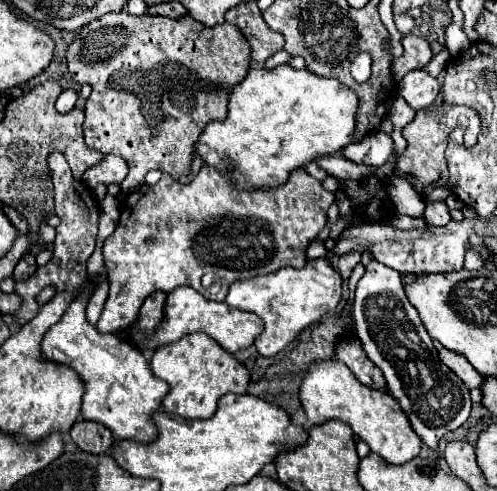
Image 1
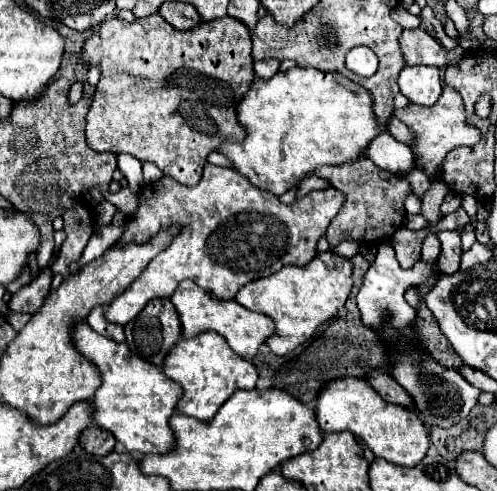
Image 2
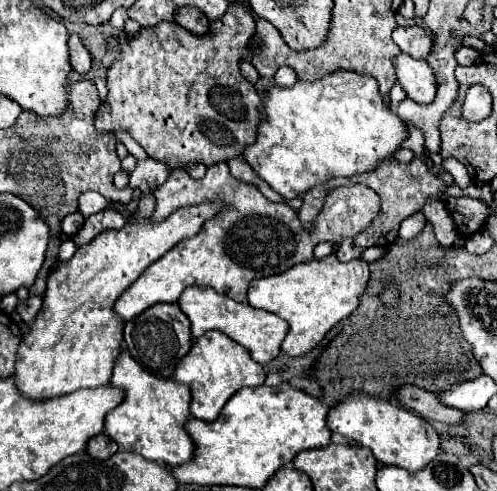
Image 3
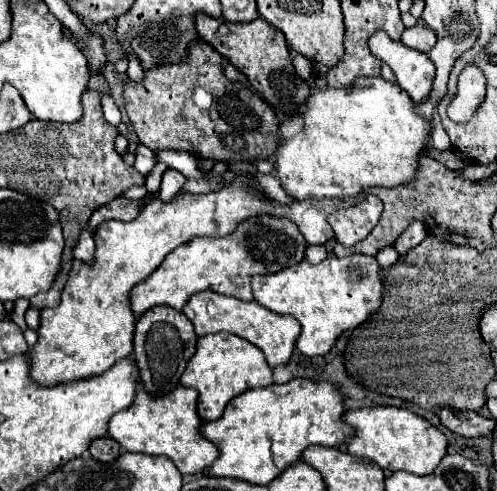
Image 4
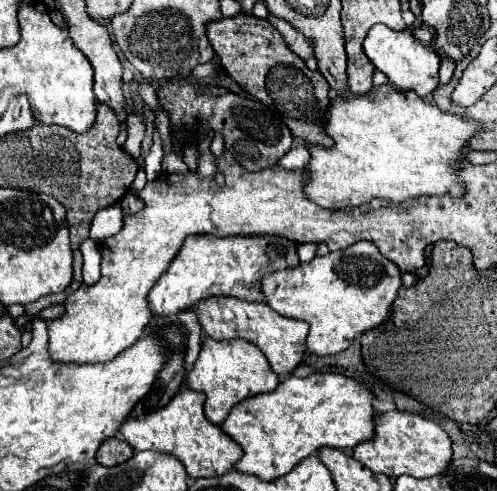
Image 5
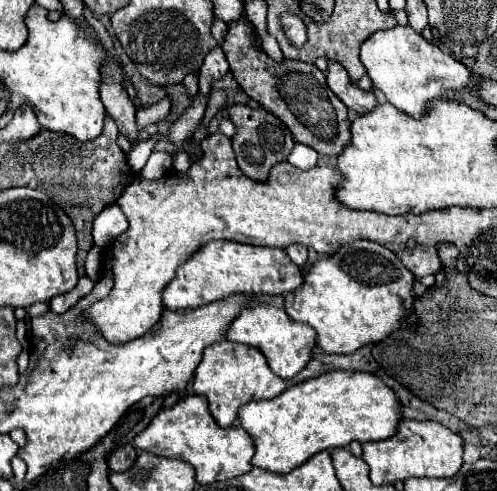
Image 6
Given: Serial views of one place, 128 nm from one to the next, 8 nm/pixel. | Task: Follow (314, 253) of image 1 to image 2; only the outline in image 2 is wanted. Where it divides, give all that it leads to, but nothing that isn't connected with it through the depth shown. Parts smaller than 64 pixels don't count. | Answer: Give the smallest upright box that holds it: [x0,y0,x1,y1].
[332,240,358,258]

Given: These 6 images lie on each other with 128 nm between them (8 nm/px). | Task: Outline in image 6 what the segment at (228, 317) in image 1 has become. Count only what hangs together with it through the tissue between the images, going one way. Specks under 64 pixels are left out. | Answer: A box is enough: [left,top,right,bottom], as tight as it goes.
[224,302,316,380]

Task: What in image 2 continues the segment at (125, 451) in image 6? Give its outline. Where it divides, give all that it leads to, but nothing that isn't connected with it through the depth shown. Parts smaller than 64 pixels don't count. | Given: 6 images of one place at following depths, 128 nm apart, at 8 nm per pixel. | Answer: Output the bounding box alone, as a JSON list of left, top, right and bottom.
[78,426,116,456]

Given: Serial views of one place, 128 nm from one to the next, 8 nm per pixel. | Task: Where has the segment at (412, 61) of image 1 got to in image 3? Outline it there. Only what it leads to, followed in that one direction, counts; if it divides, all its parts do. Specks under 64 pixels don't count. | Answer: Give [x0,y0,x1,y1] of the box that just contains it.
[392,26,480,66]

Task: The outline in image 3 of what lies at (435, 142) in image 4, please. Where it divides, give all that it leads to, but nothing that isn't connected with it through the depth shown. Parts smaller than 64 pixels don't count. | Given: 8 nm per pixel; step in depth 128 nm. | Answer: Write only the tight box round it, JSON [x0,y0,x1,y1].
[442,158,471,188]

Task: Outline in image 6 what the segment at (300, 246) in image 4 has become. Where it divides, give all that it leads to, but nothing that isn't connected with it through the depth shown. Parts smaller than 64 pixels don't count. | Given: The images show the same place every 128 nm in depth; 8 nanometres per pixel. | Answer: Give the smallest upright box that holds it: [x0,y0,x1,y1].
[162,240,302,310]

